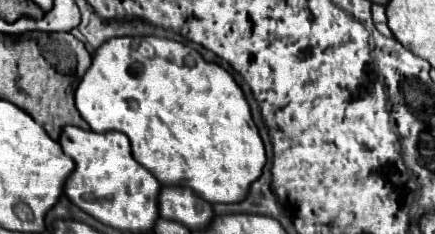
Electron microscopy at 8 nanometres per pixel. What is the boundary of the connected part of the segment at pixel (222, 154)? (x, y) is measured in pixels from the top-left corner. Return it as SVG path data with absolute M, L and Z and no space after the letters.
M114 37L110 41L104 41L96 53L94 53L94 59L92 59L92 65L90 69L86 71L86 75L82 77L78 89L76 89L76 109L80 111L82 119L90 125L92 131L96 133L104 133L104 131L120 131L124 133L130 143L132 143L132 153L134 153L134 159L146 167L154 177L158 177L160 183L168 183L168 185L180 185L180 187L192 187L192 191L206 199L208 203L238 203L246 197L248 193L248 187L262 175L262 167L266 163L266 153L264 153L264 143L258 135L258 129L252 121L252 115L250 115L250 107L248 107L248 101L244 99L244 93L242 89L236 85L234 77L222 69L220 65L216 63L206 63L200 53L184 43L178 43L178 41L172 41L172 39L160 39L160 37Z

